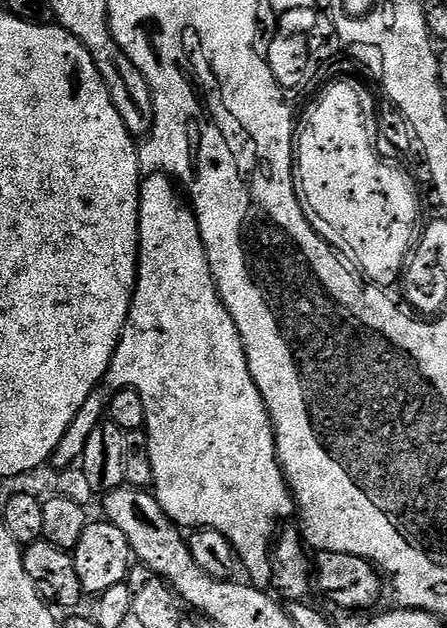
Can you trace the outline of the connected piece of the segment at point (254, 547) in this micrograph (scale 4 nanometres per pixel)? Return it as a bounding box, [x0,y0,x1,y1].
[108,175,295,591]

